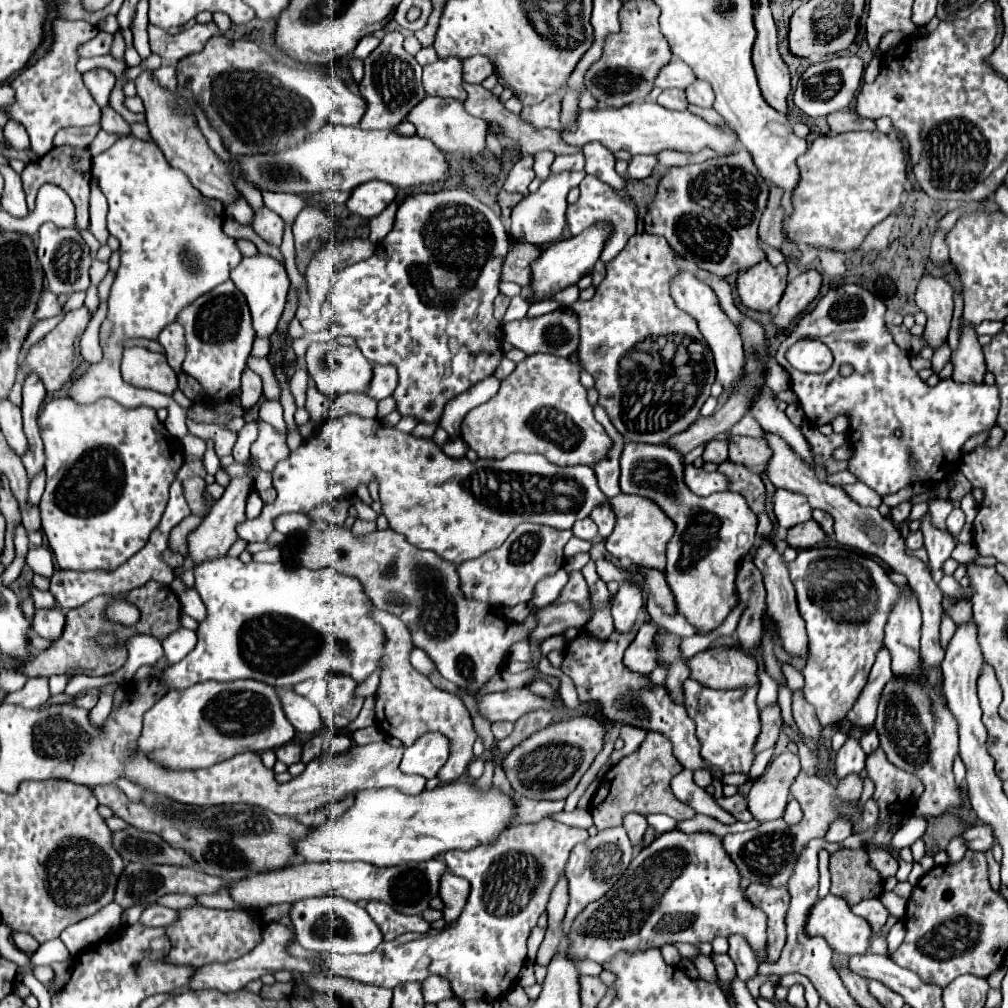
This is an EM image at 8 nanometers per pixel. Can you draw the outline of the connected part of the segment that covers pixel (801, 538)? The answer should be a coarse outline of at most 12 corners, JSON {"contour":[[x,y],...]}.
{"contour":[[810,519],[788,531],[788,545],[812,549],[826,539],[822,527]]}

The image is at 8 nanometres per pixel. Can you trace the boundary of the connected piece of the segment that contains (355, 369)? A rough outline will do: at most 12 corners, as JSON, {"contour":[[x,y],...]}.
{"contour":[[334,339],[304,355],[318,391],[366,393],[372,363]]}

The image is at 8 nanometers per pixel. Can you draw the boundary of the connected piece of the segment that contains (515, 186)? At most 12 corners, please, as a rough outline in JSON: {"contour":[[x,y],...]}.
{"contour":[[522,155],[502,189],[526,195],[534,179],[532,155]]}

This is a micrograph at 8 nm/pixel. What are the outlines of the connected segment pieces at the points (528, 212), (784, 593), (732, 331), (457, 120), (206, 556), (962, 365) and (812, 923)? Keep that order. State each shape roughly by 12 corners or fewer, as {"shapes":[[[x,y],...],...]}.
{"shapes":[[[585,171],[552,173],[512,211],[512,237],[562,237],[566,195]],[[762,541],[754,565],[784,649],[808,657],[804,619],[780,551]],[[684,271],[672,281],[714,353],[718,381],[732,391],[744,377],[738,329],[714,291]],[[426,97],[408,121],[442,153],[480,157],[486,123],[462,101]],[[234,477],[188,535],[194,565],[226,557],[254,477]],[[964,325],[950,357],[954,381],[982,383],[986,373],[974,325]],[[826,895],[808,911],[804,933],[832,951],[860,955],[870,925],[842,897]]]}

